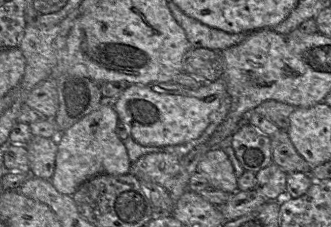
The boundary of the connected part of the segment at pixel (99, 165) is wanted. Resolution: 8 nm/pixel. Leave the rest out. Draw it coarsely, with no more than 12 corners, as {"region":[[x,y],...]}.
{"region":[[99,108],[60,134],[51,184],[125,175],[131,161],[118,114]]}

